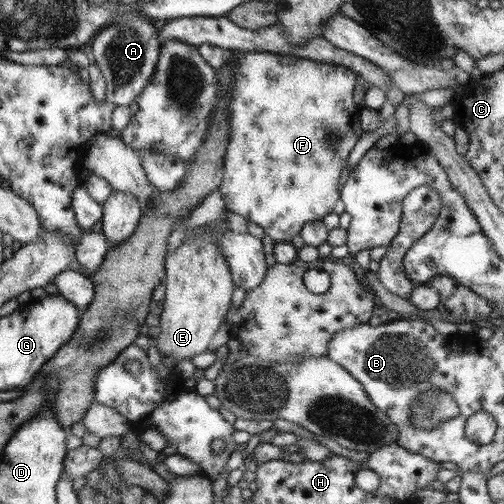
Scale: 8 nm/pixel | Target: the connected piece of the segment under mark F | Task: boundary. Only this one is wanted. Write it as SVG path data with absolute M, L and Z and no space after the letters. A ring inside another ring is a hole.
M232 52L227 65L231 65L233 70L233 83L231 83L231 93L227 95L227 120L229 120L228 145L224 154L223 179L219 184L218 192L223 198L224 208L229 212L234 212L243 216L248 222L257 224L262 228L264 234L276 242L289 242L293 236L300 234L301 227L306 222L321 221L325 214L332 211L333 205L339 199L339 172L346 165L347 154L358 139L361 130L356 123L357 110L352 99L355 84L355 74L342 67L330 63L319 63L309 61L291 55L279 55L268 53L243 53ZM328 138L334 142L328 143Z

